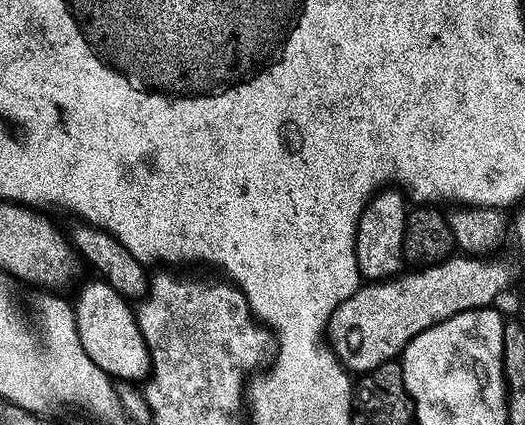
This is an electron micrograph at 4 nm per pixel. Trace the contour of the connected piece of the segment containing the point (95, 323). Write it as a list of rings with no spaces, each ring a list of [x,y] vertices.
[[[94,280],[73,301],[77,335],[81,335],[81,345],[85,347],[89,359],[93,359],[93,363],[97,363],[97,367],[101,367],[101,371],[105,371],[111,378],[120,382],[142,382],[150,374],[151,356],[139,324],[135,322],[132,302],[120,295],[109,282]]]

